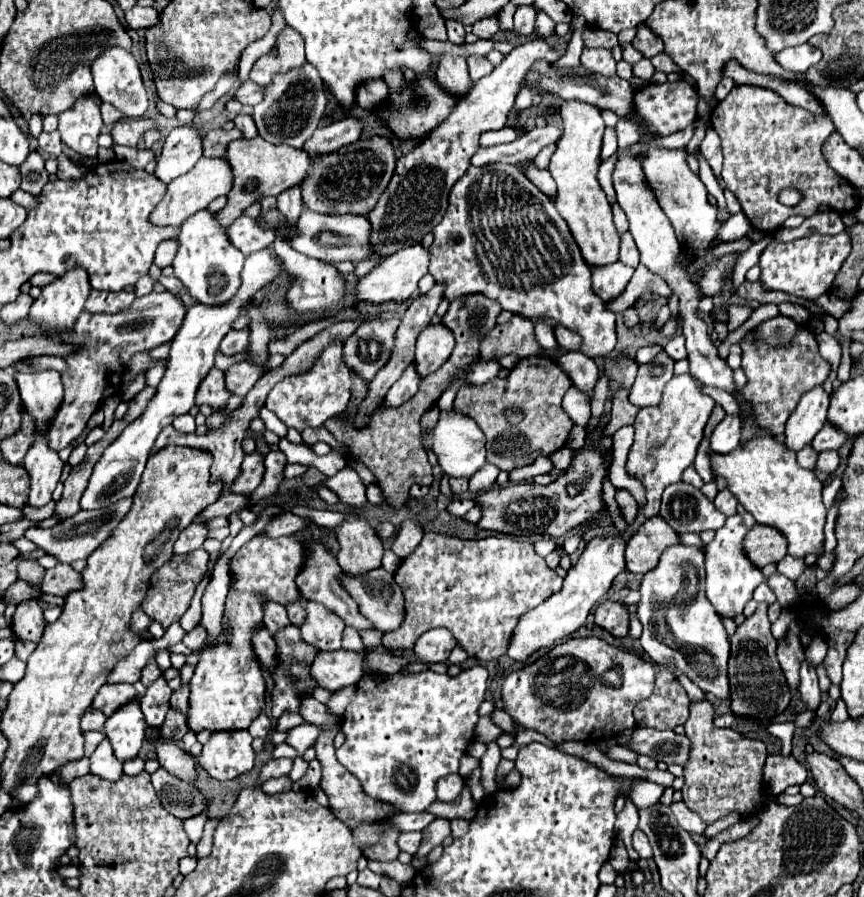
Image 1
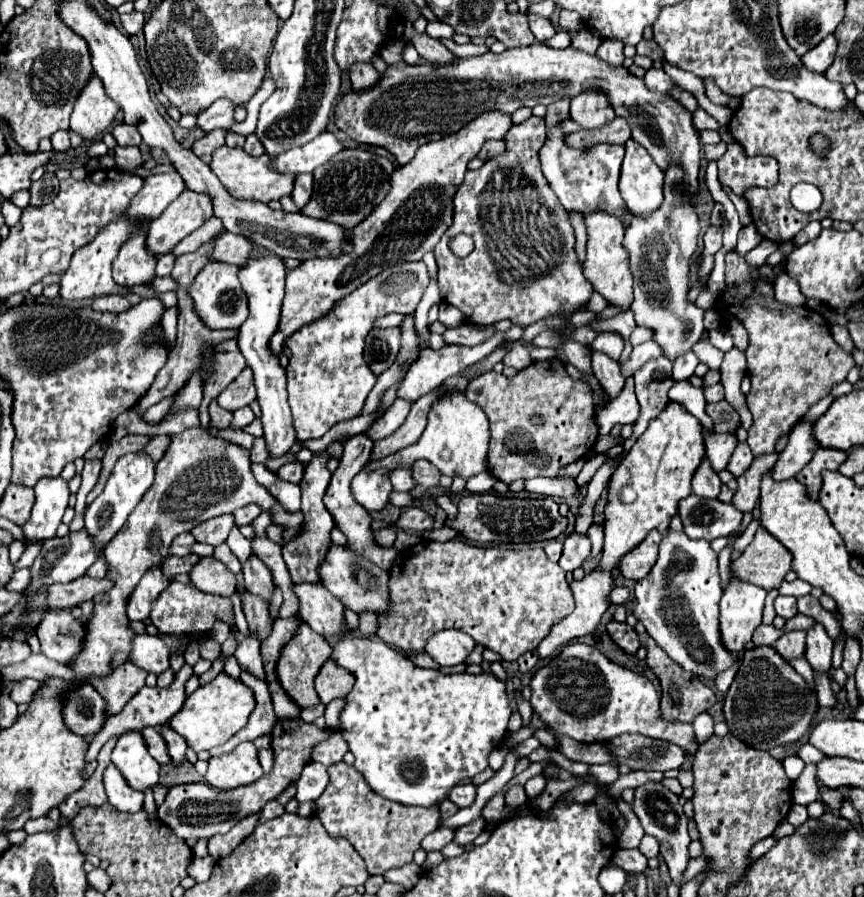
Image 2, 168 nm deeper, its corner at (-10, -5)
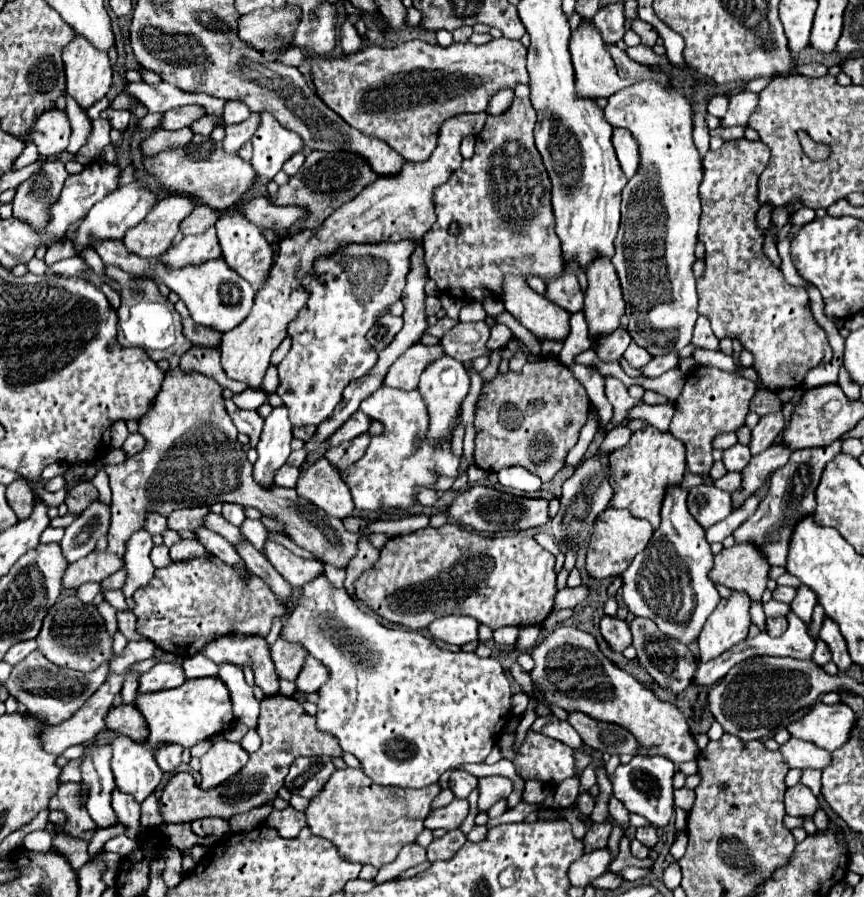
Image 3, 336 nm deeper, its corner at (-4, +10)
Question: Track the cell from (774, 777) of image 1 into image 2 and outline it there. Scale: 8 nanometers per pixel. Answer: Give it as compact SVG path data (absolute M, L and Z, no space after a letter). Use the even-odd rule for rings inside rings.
M796 755L786 757L786 759L782 761L782 765L784 765L784 769L786 769L786 775L788 775L792 781L796 781L798 775L802 773L802 769L804 769L804 761L802 761L800 757L796 757Z

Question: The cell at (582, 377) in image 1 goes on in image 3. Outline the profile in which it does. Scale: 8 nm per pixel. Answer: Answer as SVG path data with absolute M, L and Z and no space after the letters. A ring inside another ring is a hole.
M506 276L506 296L502 296L502 302L506 306L506 310L524 326L528 328L532 334L536 334L538 338L544 340L554 340L554 342L562 342L568 338L570 334L570 312L556 306L554 302L550 302L546 296L536 294L526 280L522 280L522 276Z

